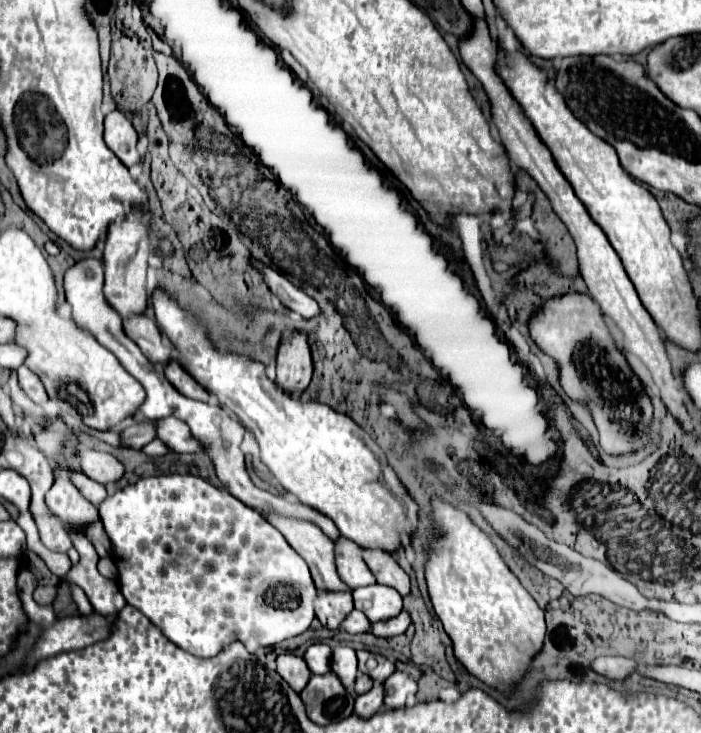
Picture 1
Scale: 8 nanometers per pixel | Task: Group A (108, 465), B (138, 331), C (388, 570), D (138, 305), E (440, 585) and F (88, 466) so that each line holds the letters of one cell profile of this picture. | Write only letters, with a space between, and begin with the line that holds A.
A F
B
C
D
E

